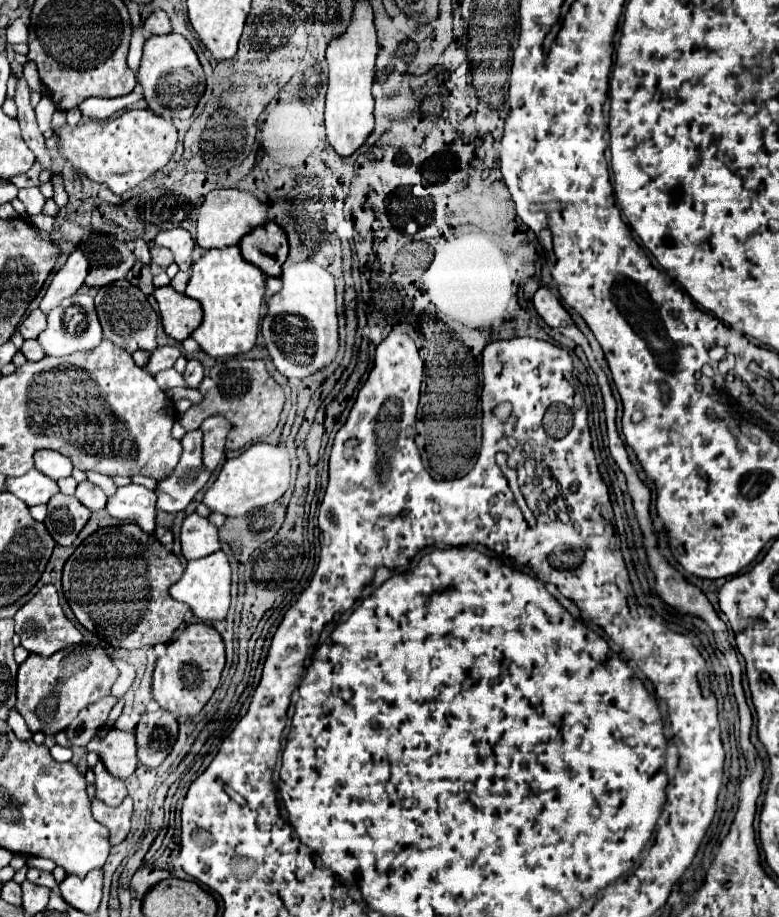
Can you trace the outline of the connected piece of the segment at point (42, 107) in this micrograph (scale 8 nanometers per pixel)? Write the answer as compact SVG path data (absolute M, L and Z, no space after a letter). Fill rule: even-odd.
M43 95L43 97L41 97L39 105L35 107L35 113L37 113L39 129L41 129L41 131L51 129L51 115L55 113L55 105L53 105L53 101L51 101L47 95Z

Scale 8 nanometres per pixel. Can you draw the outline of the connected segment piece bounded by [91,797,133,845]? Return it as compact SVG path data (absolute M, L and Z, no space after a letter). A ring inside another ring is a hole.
M127 797L117 807L107 807L99 799L93 799L91 811L93 811L93 817L111 831L111 839L109 839L111 845L119 845L127 837L129 827L131 827L131 813L133 813L131 797Z

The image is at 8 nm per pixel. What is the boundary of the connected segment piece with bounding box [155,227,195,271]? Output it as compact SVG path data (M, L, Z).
M177 227L177 229L169 229L169 231L161 231L155 237L157 245L169 247L175 255L175 263L179 265L181 271L189 271L191 269L191 253L195 247L195 241L191 239L189 231Z

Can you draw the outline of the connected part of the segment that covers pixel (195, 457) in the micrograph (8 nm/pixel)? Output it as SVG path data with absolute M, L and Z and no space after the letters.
M187 431L187 435L181 439L183 455L179 465L175 467L173 475L159 481L157 487L157 507L169 513L185 511L187 505L195 499L195 495L205 487L205 483L211 477L211 471L205 469L201 459L201 443L203 433Z

